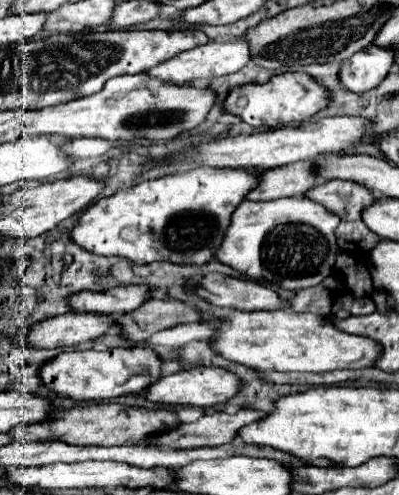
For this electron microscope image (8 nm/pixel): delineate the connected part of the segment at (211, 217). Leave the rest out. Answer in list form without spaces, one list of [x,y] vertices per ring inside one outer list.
[[[196,167],[170,173],[118,191],[92,203],[76,221],[70,237],[98,255],[116,255],[134,263],[172,261],[204,265],[224,239],[230,215],[244,195],[256,187],[256,173],[248,169]]]

